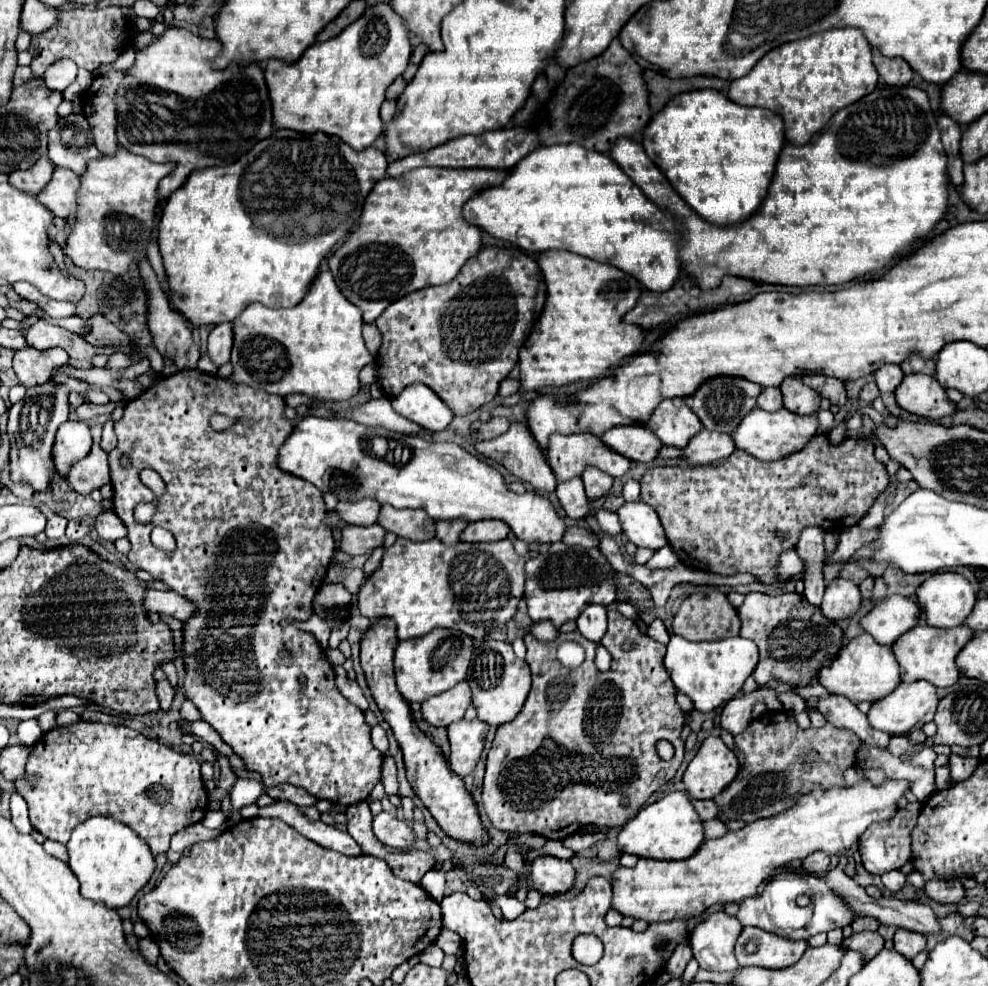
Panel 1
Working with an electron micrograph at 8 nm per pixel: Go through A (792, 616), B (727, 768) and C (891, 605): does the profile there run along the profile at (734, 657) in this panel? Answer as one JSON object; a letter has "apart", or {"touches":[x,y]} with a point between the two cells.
{"A":{"touches":[757,650]},"B":"apart","C":"apart"}

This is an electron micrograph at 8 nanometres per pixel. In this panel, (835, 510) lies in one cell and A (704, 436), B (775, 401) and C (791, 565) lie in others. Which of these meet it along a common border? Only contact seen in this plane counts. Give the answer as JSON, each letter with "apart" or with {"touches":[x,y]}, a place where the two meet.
{"A":{"touches":[714,462]},"B":"apart","C":{"touches":[778,562]}}

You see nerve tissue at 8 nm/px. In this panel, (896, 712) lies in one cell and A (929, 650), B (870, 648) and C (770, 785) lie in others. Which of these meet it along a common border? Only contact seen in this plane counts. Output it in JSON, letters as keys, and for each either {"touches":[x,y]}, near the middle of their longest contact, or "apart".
{"A":{"touches":[920,679]},"B":{"touches":[888,694]},"C":"apart"}

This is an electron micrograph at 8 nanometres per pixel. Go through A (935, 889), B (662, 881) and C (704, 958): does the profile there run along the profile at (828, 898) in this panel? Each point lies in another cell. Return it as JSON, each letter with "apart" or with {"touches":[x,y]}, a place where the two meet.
{"A":"apart","B":{"touches":[773,874]},"C":{"touches":[739,921]}}

